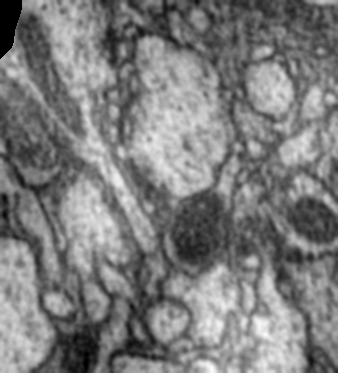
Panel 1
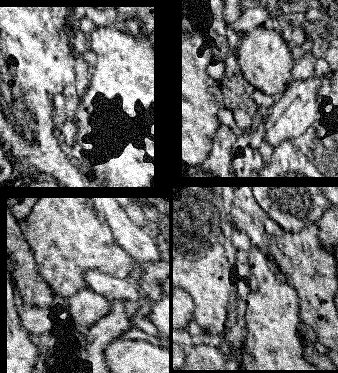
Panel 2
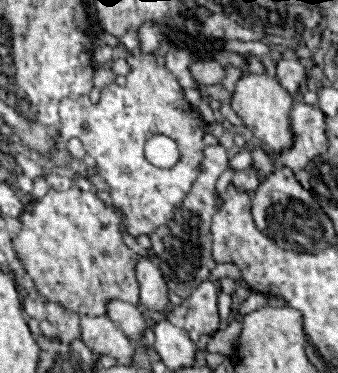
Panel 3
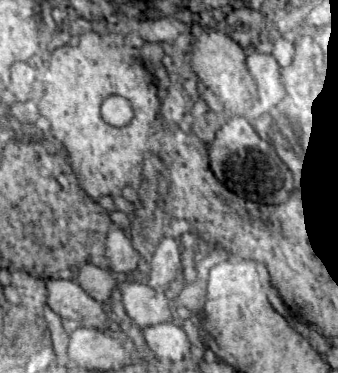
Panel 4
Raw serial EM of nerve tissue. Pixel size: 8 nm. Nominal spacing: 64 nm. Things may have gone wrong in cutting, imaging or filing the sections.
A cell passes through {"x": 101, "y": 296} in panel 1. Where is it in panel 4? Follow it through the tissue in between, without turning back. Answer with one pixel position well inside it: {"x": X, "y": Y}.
{"x": 68, "y": 299}

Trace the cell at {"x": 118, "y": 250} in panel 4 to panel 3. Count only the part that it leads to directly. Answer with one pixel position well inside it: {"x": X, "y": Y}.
{"x": 154, "y": 292}

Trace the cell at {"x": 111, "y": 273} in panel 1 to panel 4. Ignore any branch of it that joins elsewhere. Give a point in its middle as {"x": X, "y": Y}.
{"x": 99, "y": 284}

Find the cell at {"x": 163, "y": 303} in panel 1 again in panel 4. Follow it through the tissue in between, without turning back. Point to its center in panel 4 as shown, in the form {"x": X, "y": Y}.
{"x": 147, "y": 307}

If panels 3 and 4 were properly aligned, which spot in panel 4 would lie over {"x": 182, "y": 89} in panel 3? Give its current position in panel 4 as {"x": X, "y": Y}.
{"x": 134, "y": 47}

